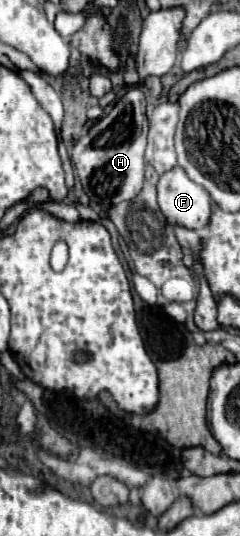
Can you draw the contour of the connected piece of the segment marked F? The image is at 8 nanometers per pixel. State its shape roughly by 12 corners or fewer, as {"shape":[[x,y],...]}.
{"shape":[[180,166],[158,180],[170,224],[202,230],[212,198]]}

